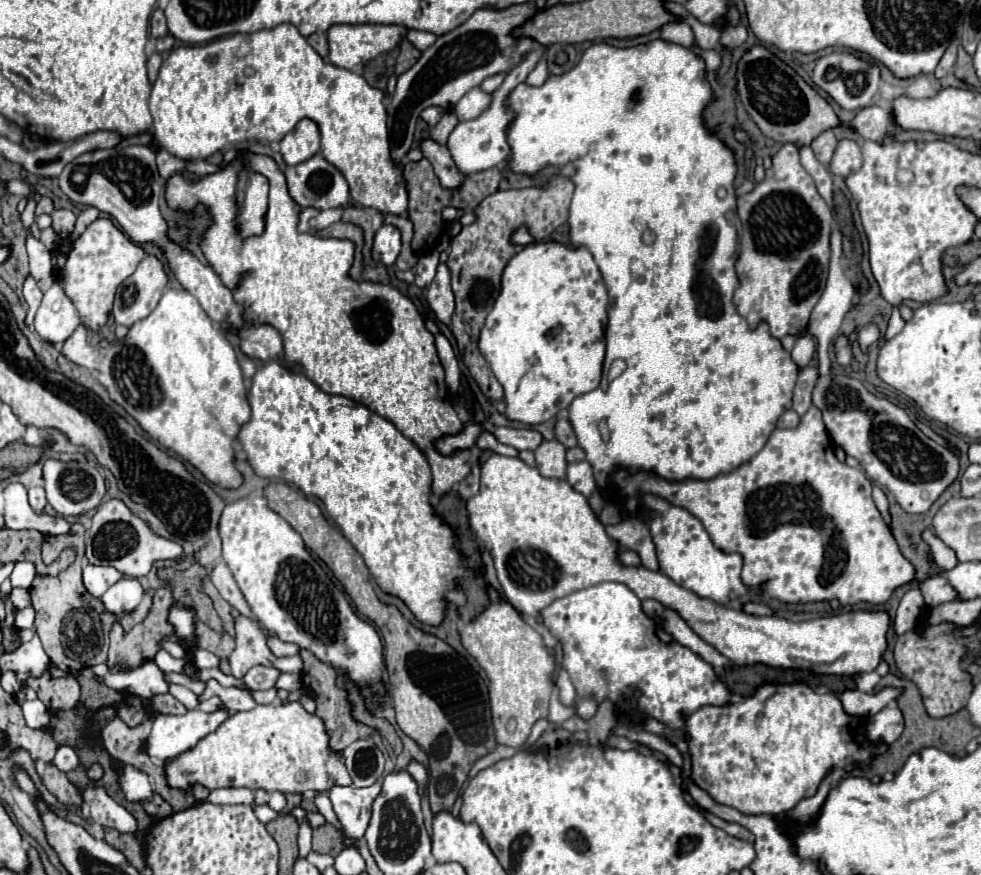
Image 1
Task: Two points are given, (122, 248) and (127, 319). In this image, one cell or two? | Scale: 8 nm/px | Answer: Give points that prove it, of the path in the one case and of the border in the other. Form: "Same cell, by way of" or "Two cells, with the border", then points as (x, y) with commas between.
Two cells, with the border (110, 320), (118, 286), (128, 276), (131, 276), (136, 271), (138, 264), (148, 256)

